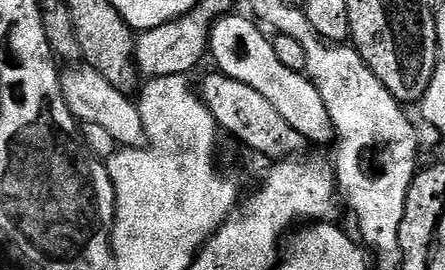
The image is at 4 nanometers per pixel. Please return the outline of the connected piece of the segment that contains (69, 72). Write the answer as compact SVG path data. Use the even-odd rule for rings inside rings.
M85 64L67 65L61 71L60 77L64 100L79 123L96 124L99 128L105 128L119 147L138 148L143 145L146 133L140 120L138 103L127 91L117 90L115 86L108 84L108 80L104 80L104 76L100 76L96 68Z

